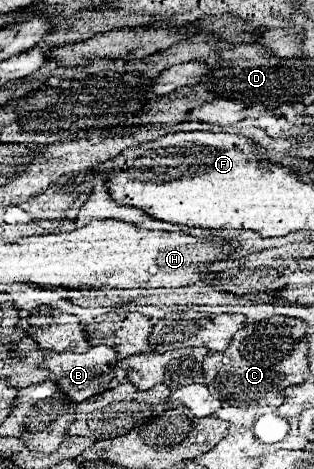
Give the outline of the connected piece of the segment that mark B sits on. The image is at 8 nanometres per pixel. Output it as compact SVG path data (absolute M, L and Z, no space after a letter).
M93 346L83 354L49 354L41 362L41 366L51 372L49 380L55 380L59 390L65 396L69 396L69 400L75 404L105 390L113 390L117 384L121 384L125 380L125 374L115 364L117 364L117 354L115 350L111 350L111 346Z

